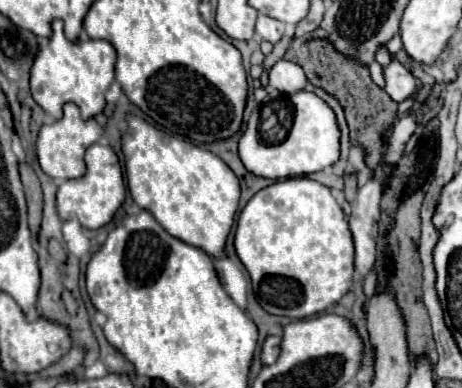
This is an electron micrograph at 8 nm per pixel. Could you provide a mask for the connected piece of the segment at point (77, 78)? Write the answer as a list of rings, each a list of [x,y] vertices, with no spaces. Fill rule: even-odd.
[[[55,19],[51,23],[51,37],[45,45],[39,45],[35,61],[31,67],[31,95],[53,119],[61,117],[61,107],[65,103],[75,103],[81,109],[81,117],[89,119],[103,111],[105,91],[115,79],[115,49],[103,39],[77,39],[69,41],[63,35],[63,21]]]

